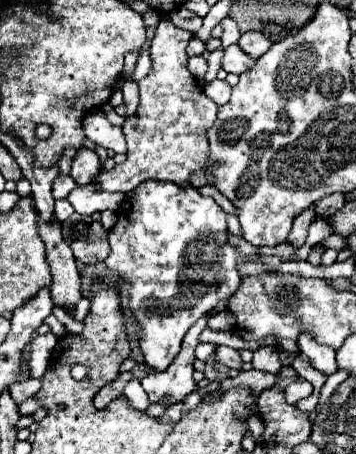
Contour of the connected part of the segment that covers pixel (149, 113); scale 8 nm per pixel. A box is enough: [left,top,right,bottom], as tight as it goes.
[97,23,217,193]

